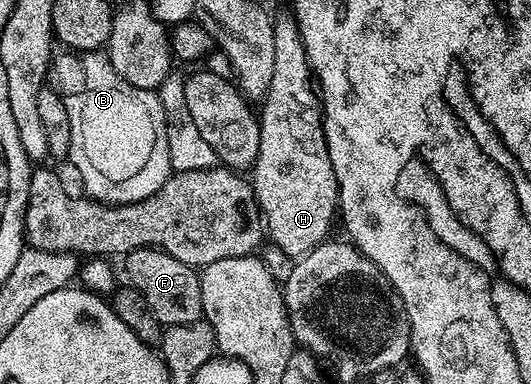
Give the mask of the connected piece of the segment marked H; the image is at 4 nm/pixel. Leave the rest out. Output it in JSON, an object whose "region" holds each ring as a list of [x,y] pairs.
{"region":[[[277,16],[274,21],[274,76],[270,78],[270,87],[268,93],[264,96],[262,104],[258,109],[258,120],[260,123],[260,146],[258,147],[258,155],[256,163],[250,170],[250,184],[252,193],[256,196],[256,203],[260,207],[260,215],[266,226],[266,237],[270,242],[273,241],[286,256],[291,259],[299,259],[305,253],[310,252],[314,247],[318,247],[322,242],[329,240],[332,229],[332,217],[337,216],[338,202],[336,199],[336,180],[334,179],[334,171],[330,167],[330,159],[328,158],[328,148],[326,147],[326,135],[324,134],[324,114],[322,112],[322,102],[318,96],[317,86],[314,84],[314,74],[312,68],[308,66],[308,56],[304,50],[304,44],[300,38],[300,32],[296,26],[295,20],[291,16]]]}

